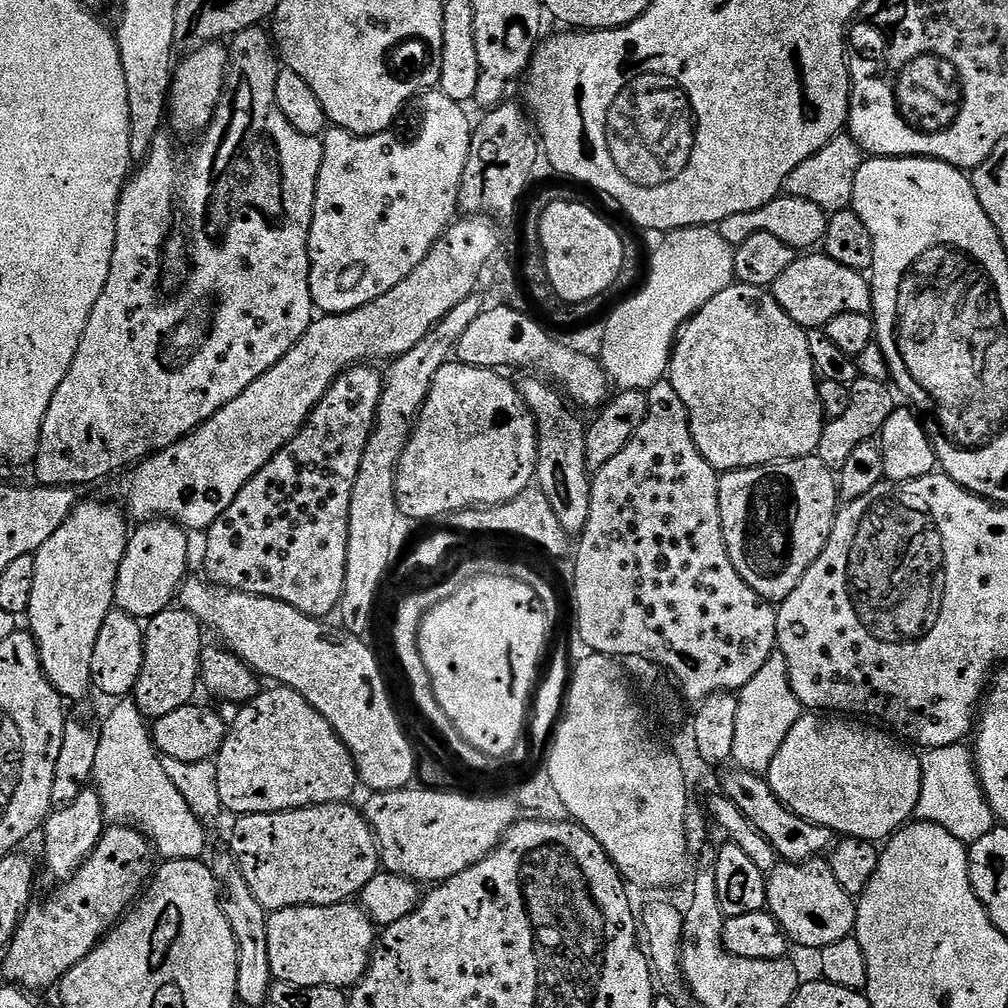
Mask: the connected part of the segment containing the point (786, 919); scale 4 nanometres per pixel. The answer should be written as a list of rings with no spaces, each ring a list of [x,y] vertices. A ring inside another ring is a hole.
[[[824,858],[781,863],[770,876],[768,904],[793,945],[823,950],[834,942],[849,939],[856,931],[857,901]]]

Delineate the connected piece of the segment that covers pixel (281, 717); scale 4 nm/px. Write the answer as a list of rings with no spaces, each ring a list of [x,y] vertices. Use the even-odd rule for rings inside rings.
[[[272,686],[272,689],[261,691],[260,695],[254,700],[248,701],[239,709],[240,712],[236,716],[236,725],[233,723],[230,728],[228,739],[224,741],[224,747],[218,753],[218,761],[215,765],[216,785],[218,792],[222,798],[225,809],[229,813],[236,812],[237,817],[253,816],[254,814],[266,814],[267,812],[289,812],[295,808],[313,808],[315,804],[342,804],[353,799],[352,791],[358,785],[358,771],[356,758],[351,750],[344,744],[344,739],[336,733],[336,729],[332,727],[332,723],[313,706],[310,701],[298,694],[292,688],[283,686]]]

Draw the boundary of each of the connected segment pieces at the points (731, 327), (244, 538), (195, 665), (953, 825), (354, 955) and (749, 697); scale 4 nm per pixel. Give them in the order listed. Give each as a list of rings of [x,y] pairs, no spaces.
[[[733,282],[718,294],[714,294],[714,298],[710,298],[710,302],[706,302],[706,306],[702,306],[699,312],[684,325],[672,349],[670,379],[672,384],[679,389],[684,398],[684,405],[688,408],[688,417],[692,419],[692,433],[696,439],[696,445],[704,457],[712,463],[712,467],[721,473],[727,474],[742,468],[775,464],[777,460],[793,460],[799,456],[811,456],[820,447],[826,415],[824,416],[824,404],[820,401],[820,388],[816,385],[818,373],[810,350],[808,332],[794,318],[790,318],[790,314],[776,301],[771,291]]]
[[[353,366],[344,375],[340,376],[325,396],[318,401],[314,411],[309,414],[308,421],[300,429],[300,435],[295,436],[278,454],[274,454],[274,458],[270,458],[270,462],[266,462],[266,466],[262,466],[262,470],[258,470],[258,474],[254,474],[254,478],[250,478],[248,485],[241,490],[236,501],[226,509],[224,515],[219,516],[207,528],[208,549],[204,552],[204,560],[208,563],[206,574],[212,583],[225,586],[246,586],[247,591],[257,596],[272,596],[276,600],[284,600],[296,608],[311,610],[316,614],[334,611],[339,606],[340,599],[345,599],[346,581],[349,579],[348,540],[351,538],[349,524],[351,522],[352,499],[354,498],[359,471],[362,470],[363,455],[366,454],[367,443],[370,442],[376,424],[376,411],[385,386],[385,377],[383,375],[379,376],[372,368],[375,367]]]
[[[173,606],[151,617],[146,624],[144,669],[136,683],[134,699],[146,718],[174,714],[182,706],[193,703],[196,687],[202,684],[202,661],[206,651],[200,620],[185,608]]]
[[[961,742],[931,749],[927,756],[923,761],[924,786],[915,815],[921,821],[949,828],[957,838],[965,842],[975,842],[990,834],[998,819],[991,801],[985,795],[973,749]]]
[[[356,902],[302,904],[299,908],[282,908],[273,911],[268,917],[268,933],[270,934],[271,962],[275,979],[306,988],[325,984],[331,988],[351,989],[363,980],[378,944],[377,925]]]
[[[773,654],[754,674],[746,687],[739,689],[740,710],[736,723],[736,741],[732,751],[732,760],[741,769],[757,774],[767,773],[774,762],[778,750],[797,724],[802,715],[802,705],[792,688],[792,677],[788,674],[788,659],[782,654]]]

